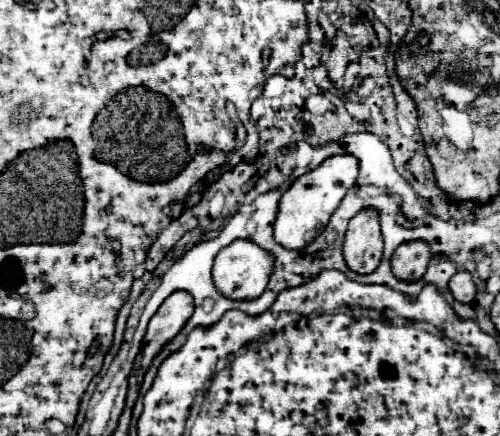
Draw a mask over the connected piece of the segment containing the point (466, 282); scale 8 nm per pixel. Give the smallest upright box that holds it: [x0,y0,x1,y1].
[450,271,476,303]

